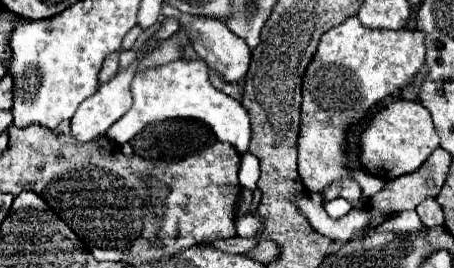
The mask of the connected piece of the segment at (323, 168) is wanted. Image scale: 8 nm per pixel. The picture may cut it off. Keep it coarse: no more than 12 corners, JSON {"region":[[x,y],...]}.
{"region":[[328,30],[302,82],[298,174],[360,186],[350,124],[424,64],[418,30]]}

